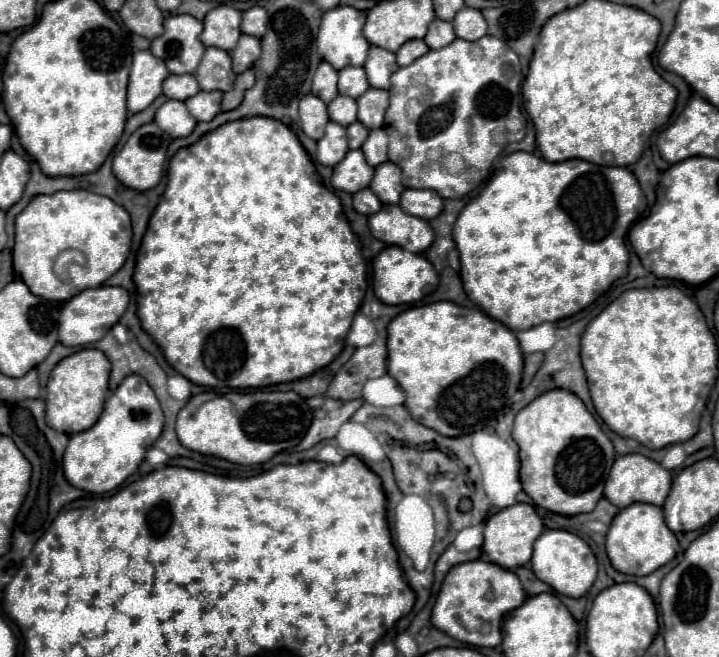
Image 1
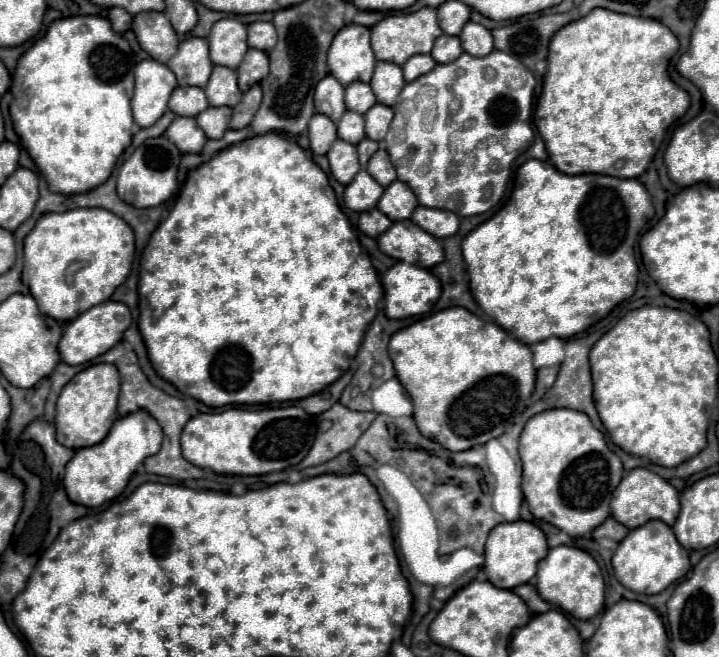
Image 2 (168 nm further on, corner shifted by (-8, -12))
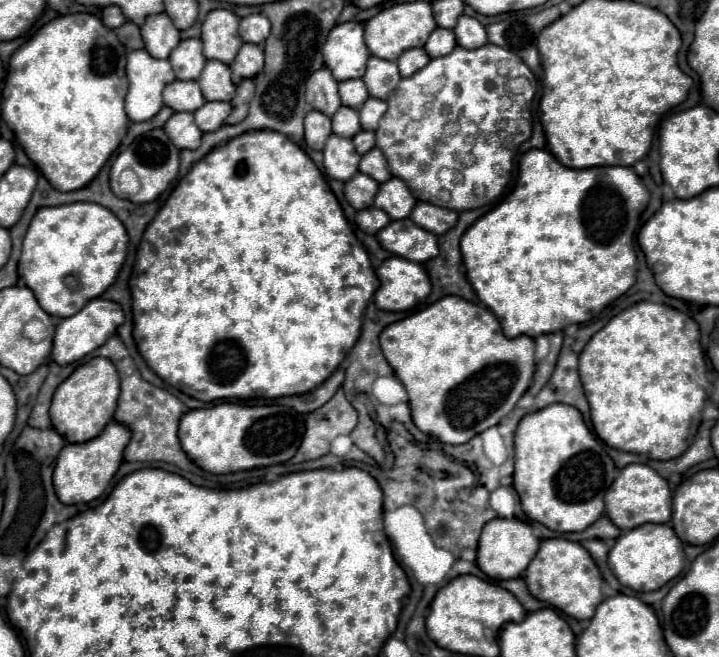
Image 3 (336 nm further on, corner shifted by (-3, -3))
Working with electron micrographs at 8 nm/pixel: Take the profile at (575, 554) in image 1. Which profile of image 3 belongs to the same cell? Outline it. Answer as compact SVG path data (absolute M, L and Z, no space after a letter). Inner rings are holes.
M561 537L541 541L541 547L535 559L529 563L525 571L525 581L533 597L553 605L555 609L575 619L591 619L591 615L595 613L595 607L603 601L601 573L593 557L579 543L573 543Z

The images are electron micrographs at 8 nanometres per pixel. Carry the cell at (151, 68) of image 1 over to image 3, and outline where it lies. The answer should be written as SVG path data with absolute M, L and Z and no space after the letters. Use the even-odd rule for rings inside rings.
M145 49L127 55L129 93L125 111L131 121L147 121L163 107L163 89L175 81L173 67L167 59L155 59Z

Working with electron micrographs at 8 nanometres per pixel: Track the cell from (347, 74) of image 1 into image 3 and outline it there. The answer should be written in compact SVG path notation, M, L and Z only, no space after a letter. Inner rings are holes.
M347 79L339 83L339 95L341 95L341 103L347 107L355 107L359 109L365 99L369 97L367 87L363 83L363 79Z

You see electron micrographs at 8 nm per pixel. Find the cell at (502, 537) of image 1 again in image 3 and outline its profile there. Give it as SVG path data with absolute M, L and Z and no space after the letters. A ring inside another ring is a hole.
M497 517L485 523L481 531L479 549L477 549L477 565L489 579L515 579L525 573L537 549L539 549L539 539L533 535L533 529L529 523L521 519Z

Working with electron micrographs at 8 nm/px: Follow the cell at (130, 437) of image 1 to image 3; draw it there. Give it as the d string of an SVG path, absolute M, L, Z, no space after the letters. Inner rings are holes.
M111 421L103 429L103 433L97 435L95 439L87 443L67 443L57 457L57 465L53 473L55 493L59 501L65 505L75 505L75 503L89 503L101 497L109 481L113 479L115 471L123 463L123 451L129 441L131 441L131 429L123 423Z

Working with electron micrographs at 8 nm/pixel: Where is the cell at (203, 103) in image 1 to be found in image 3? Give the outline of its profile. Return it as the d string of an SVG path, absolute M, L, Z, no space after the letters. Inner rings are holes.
M207 101L203 107L199 107L193 115L195 115L195 121L199 123L199 129L203 133L209 133L209 131L215 131L219 129L227 115L231 113L231 105L229 103L223 103L223 101Z

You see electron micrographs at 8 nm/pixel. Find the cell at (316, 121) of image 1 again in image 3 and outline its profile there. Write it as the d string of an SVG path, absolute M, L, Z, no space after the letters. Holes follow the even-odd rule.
M309 111L305 117L305 143L311 149L321 151L331 135L331 119L321 111Z

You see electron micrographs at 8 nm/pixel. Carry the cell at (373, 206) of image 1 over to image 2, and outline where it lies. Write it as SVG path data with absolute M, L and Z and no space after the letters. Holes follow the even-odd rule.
M378 208L362 212L358 220L358 228L370 238L378 238L380 234L384 234L390 228L390 224L392 220L388 220L388 216L384 216Z

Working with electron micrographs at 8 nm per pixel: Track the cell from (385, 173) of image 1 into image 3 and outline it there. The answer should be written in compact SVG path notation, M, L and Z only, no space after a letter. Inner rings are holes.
M391 177L387 183L379 185L375 195L375 207L387 211L391 219L405 219L409 217L411 209L415 207L415 197L411 195L409 187L399 177Z

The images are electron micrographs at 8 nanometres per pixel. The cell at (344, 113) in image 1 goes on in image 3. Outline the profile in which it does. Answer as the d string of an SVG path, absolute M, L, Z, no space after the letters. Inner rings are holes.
M339 107L339 111L333 115L333 133L351 139L357 131L361 131L357 109L353 109L353 107Z

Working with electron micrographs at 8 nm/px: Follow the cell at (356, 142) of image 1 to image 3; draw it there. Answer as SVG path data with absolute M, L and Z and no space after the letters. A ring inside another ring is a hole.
M359 131L353 137L353 143L355 143L355 149L359 151L359 155L365 155L371 147L375 147L375 133L373 131Z

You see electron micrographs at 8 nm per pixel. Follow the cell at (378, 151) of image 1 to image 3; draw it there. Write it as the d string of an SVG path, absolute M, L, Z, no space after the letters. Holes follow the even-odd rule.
M373 147L371 151L367 151L367 155L361 157L359 171L363 171L365 175L371 175L377 183L385 183L391 177L391 173L387 169L387 161L377 147Z

